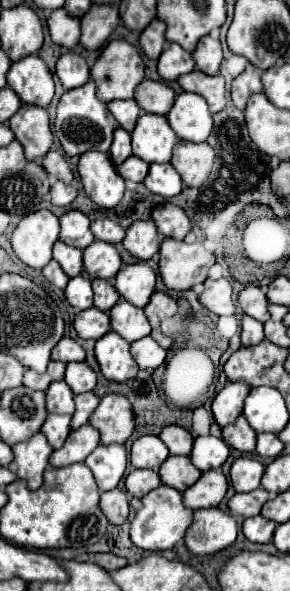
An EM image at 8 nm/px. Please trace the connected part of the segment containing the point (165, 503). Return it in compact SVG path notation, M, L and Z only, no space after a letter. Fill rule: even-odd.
M160 484L154 488L150 494L142 498L142 508L136 512L130 528L130 538L138 548L152 550L152 552L162 552L174 548L176 542L180 542L186 534L186 528L192 524L192 510L188 510L182 504L182 494L176 492L170 486Z

